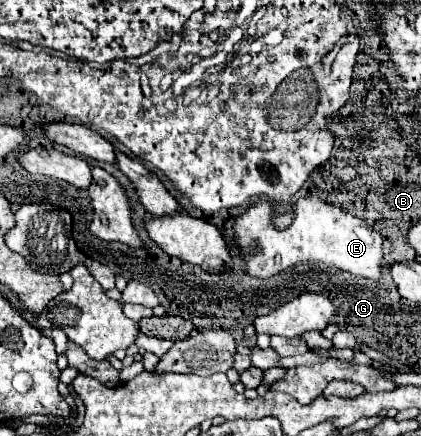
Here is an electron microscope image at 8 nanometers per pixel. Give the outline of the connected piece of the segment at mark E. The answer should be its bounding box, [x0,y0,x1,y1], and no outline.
[234,197,382,279]

